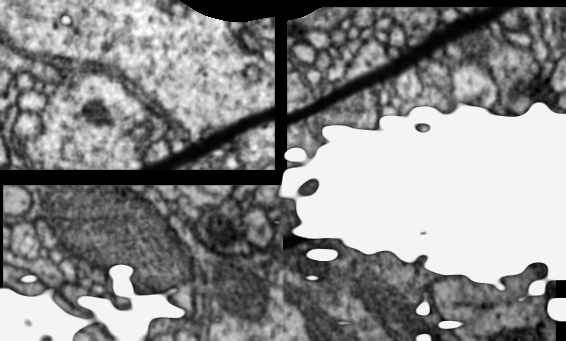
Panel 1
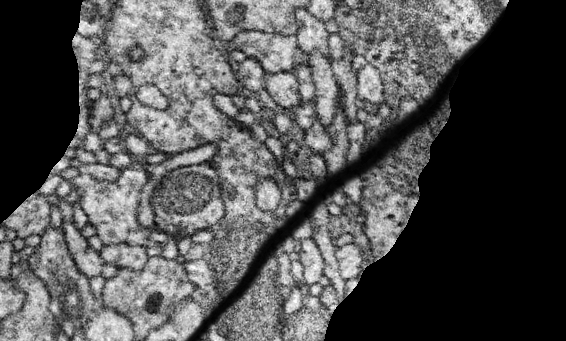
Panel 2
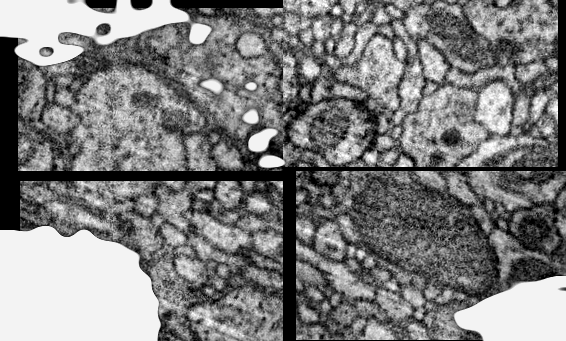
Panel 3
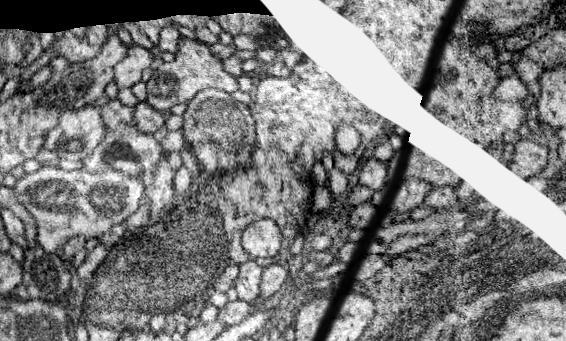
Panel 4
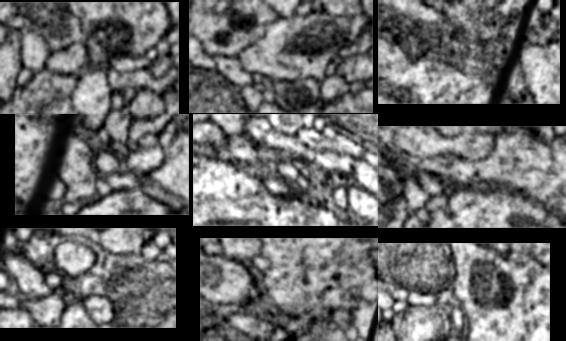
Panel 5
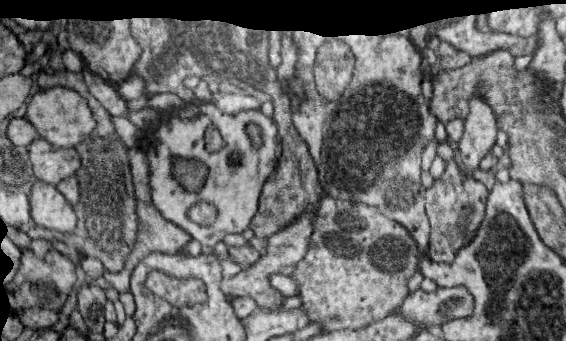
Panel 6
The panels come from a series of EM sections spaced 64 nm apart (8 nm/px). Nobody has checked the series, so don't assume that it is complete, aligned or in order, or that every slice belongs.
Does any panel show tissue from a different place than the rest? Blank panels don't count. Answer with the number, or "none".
6

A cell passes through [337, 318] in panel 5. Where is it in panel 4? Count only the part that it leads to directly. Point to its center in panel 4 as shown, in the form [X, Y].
[440, 198]

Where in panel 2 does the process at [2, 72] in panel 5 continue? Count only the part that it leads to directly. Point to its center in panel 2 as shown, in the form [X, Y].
[124, 256]

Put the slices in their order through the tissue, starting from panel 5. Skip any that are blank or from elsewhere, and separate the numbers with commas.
5, 3, 2, 1, 4

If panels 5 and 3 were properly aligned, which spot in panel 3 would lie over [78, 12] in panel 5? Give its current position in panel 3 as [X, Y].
[482, 30]

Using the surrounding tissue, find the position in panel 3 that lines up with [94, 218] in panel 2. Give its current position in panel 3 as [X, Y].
[389, 51]

